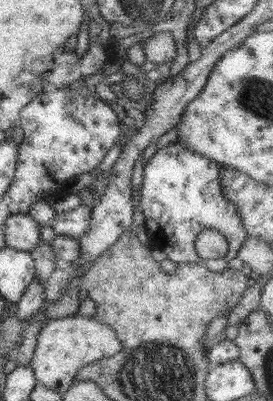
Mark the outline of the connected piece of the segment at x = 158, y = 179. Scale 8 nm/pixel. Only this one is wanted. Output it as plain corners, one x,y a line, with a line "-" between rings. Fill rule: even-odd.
179,143
158,149
150,161
145,163
143,184
137,191
139,205
145,216
144,225
155,247
166,253
166,257
171,261
203,261
211,271
220,272
228,267
231,259
238,257
238,249
248,235
238,209
224,197
220,185
220,166
216,161
207,159
-
204,229
217,229
225,235
229,243
229,251
225,257
200,259
194,243
197,234

